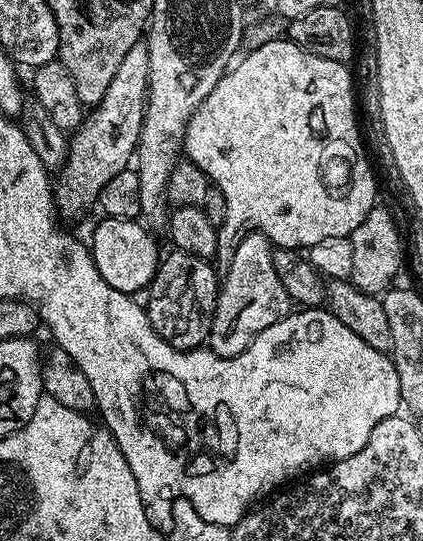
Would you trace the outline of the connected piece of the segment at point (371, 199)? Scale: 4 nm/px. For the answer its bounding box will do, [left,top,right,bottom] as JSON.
[182,37,377,251]

